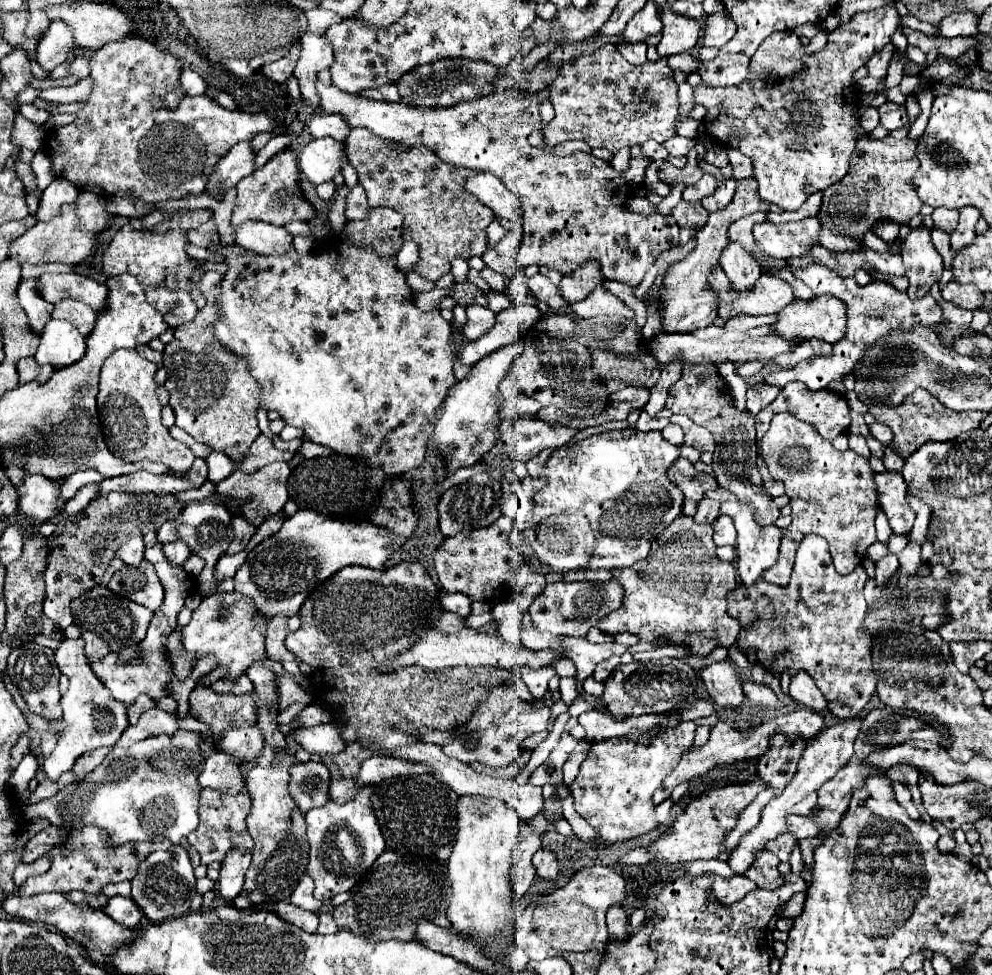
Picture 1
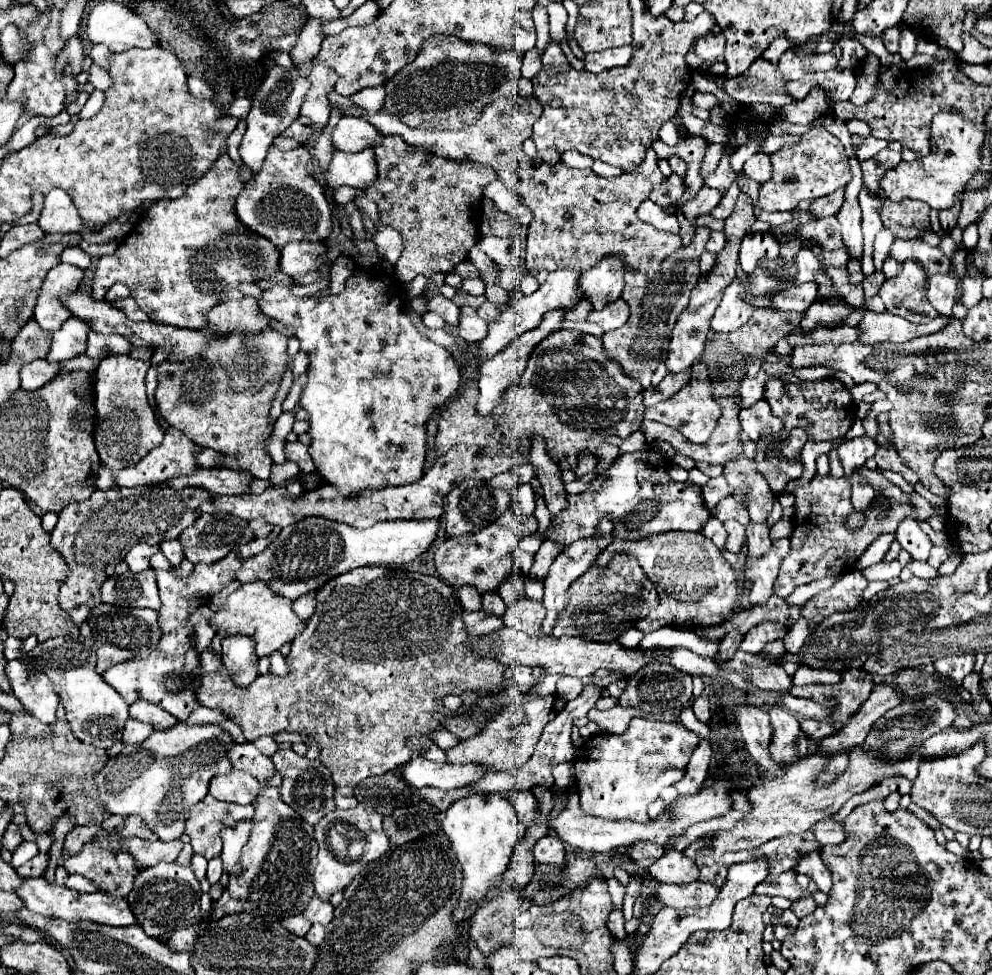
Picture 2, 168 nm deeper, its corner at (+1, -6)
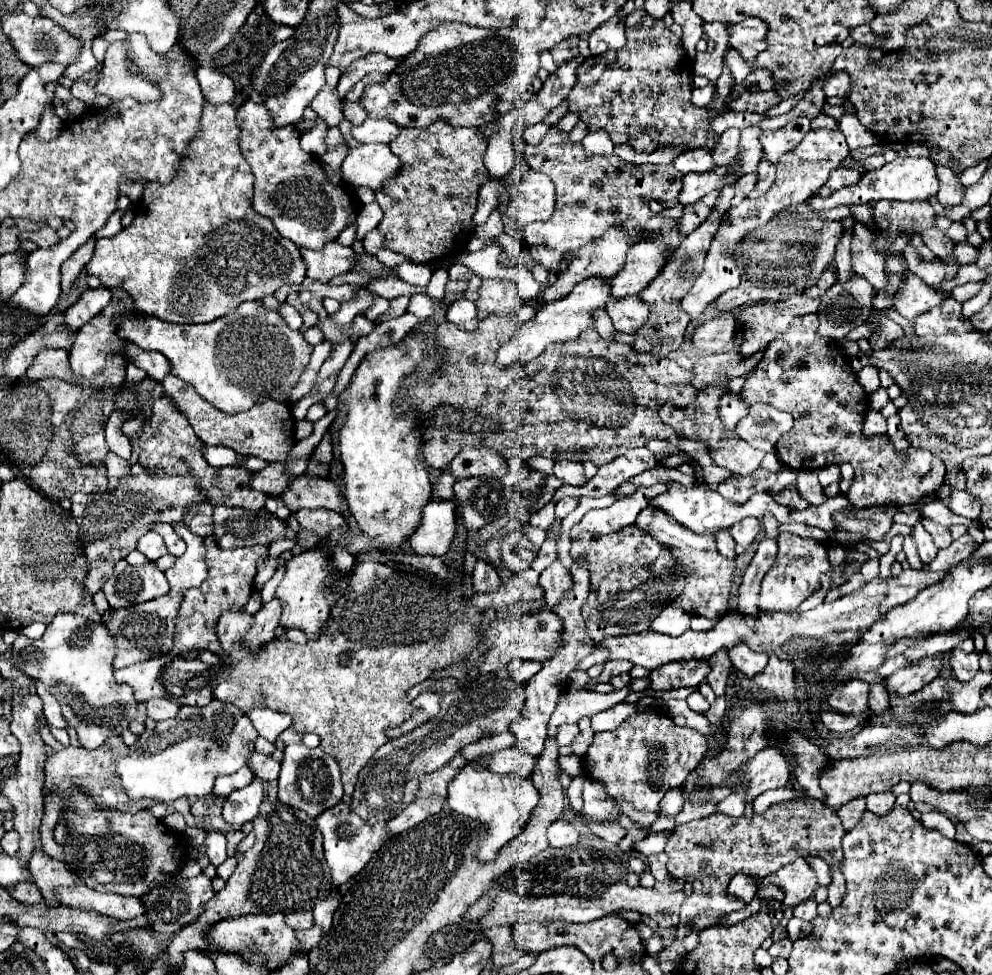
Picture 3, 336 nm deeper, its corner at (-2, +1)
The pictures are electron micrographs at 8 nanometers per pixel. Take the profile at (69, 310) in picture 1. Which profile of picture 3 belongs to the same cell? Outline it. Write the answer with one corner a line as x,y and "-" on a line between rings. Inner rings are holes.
128,344
126,356
130,362
136,362
138,368
146,370
148,376
158,382
162,382
168,374
172,374
172,366
168,366
168,358
164,358
160,352
148,352
148,350
136,348
134,344

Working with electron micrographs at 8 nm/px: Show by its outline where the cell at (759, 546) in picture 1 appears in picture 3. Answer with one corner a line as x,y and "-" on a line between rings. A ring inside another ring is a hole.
782,532
778,536
778,556
770,572
762,580
760,590
760,610
784,610
784,612
798,612
800,604
820,590
820,576
830,570
828,550
824,544
816,540
804,540
796,534

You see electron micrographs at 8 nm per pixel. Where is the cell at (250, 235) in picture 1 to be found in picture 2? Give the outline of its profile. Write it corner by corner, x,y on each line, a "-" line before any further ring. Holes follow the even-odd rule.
291,241
281,247
279,253
279,267
289,277
305,275
307,271
317,269
317,255
325,251
321,243
305,243
305,241

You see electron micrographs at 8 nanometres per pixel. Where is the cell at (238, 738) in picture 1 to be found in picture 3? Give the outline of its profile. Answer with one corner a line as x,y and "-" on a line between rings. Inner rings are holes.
254,752
250,756
248,766
264,782
278,780
278,776
280,776
280,762
276,762
272,756
266,756
266,754
260,754
260,752

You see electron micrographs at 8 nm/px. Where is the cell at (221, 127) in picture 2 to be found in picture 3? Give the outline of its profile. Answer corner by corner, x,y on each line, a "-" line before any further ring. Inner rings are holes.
204,102
198,132
190,140
186,156
180,160
180,168
172,182
164,186
158,182
146,184
142,200
136,206
134,222
128,228
122,228
116,236
96,242
86,272
100,278
106,288
124,288
134,298
138,312
174,324
212,322
234,310
240,302
262,300
284,284
300,284
306,276
300,248
282,238
272,220
260,216
252,208
254,174
238,150
238,134
236,106
-
186,268
190,270
188,276
184,274

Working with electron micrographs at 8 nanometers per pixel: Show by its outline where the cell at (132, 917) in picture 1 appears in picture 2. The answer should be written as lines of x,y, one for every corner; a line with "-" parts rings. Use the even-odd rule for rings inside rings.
43,877
25,879
21,883
21,887
17,889
17,895
25,901
27,909
41,913
41,915
49,915
49,917
59,917
59,919
65,919
65,921
89,919
89,921
97,921
97,923
103,923
103,925
115,925
115,927
125,927
125,925
137,923
131,909
129,909
129,903
125,899
115,899
115,897
109,897
107,893
83,895
83,893
67,889
67,887
49,885
47,881
43,881

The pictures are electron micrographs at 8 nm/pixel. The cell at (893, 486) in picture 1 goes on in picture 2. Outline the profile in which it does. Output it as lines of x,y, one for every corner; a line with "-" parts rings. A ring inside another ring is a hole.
911,517
901,519
901,523
899,523
897,531
895,531
895,537
897,537
897,541
901,543
901,547
911,553
913,559
917,559
917,561
927,561
933,543
931,543
931,539
919,529
919,525
917,525
915,519
911,519

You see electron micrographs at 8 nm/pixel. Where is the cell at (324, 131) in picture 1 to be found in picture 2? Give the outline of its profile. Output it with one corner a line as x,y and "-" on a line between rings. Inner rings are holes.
351,115
341,117
331,133
331,141
333,141
335,149
347,151
347,153
357,153
367,147
373,147
381,139
383,139
383,135
379,135
377,129
373,129
373,125
357,119
357,117
351,117

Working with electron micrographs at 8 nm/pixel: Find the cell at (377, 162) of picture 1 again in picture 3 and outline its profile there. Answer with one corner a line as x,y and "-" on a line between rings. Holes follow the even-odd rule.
436,120
424,130
404,128
400,136
390,144
392,152
402,162
402,170
394,182
388,182
388,186
376,192
376,202
384,210
384,218
378,226
378,232
384,236
384,248
400,252
418,264
440,260
442,256
458,250
464,252
468,240
474,234
472,216
476,212
478,192
482,184
490,178
482,162
486,146
488,140
478,128
454,128
444,120

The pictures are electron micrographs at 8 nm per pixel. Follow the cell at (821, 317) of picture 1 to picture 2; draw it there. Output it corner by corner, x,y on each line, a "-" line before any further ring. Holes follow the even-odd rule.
865,311
861,323
857,325
857,329
859,329
857,341
861,345
875,345
877,341
905,343
905,341
921,337
921,335
931,335
931,333
939,331
945,323
947,323
947,317
941,317
941,315
937,319
933,319
933,323
913,325
887,311
885,313

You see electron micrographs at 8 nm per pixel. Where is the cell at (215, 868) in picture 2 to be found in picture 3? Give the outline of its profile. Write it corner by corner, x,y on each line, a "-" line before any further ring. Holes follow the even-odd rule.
206,832
206,854
214,866
226,860
226,836
220,832

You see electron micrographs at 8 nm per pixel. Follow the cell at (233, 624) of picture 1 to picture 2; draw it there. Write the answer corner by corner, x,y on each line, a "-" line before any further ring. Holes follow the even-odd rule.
263,581
245,583
237,589
229,599
221,605
221,609
213,611
209,625
215,627
217,635
233,637
233,635
247,635
255,639
257,657
267,657
277,651
283,643
291,643
297,633
303,631
305,623
293,613
291,601
285,597
277,597

